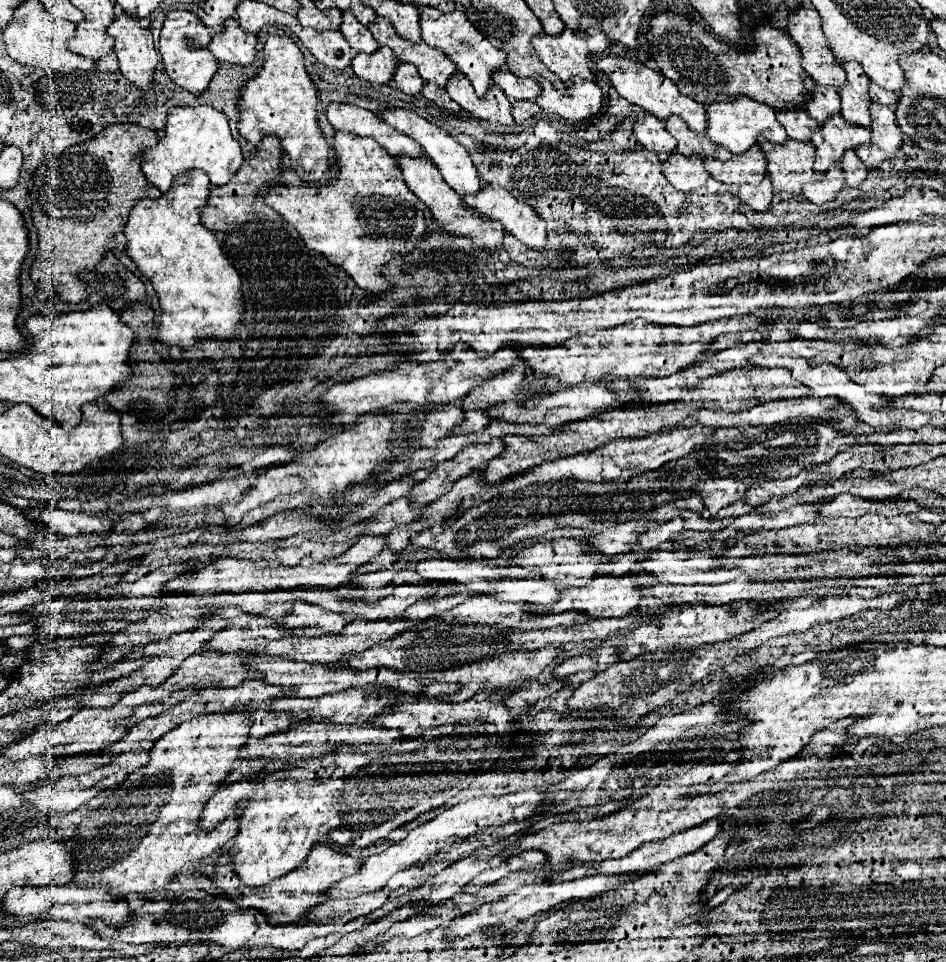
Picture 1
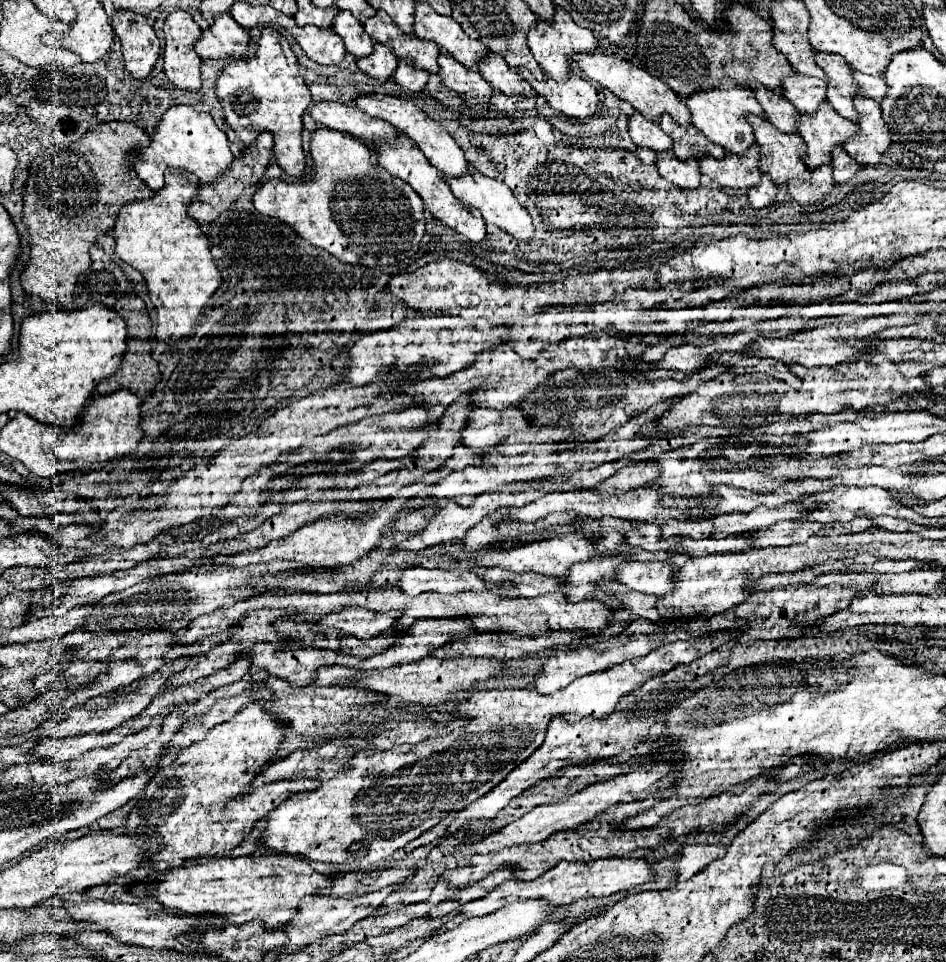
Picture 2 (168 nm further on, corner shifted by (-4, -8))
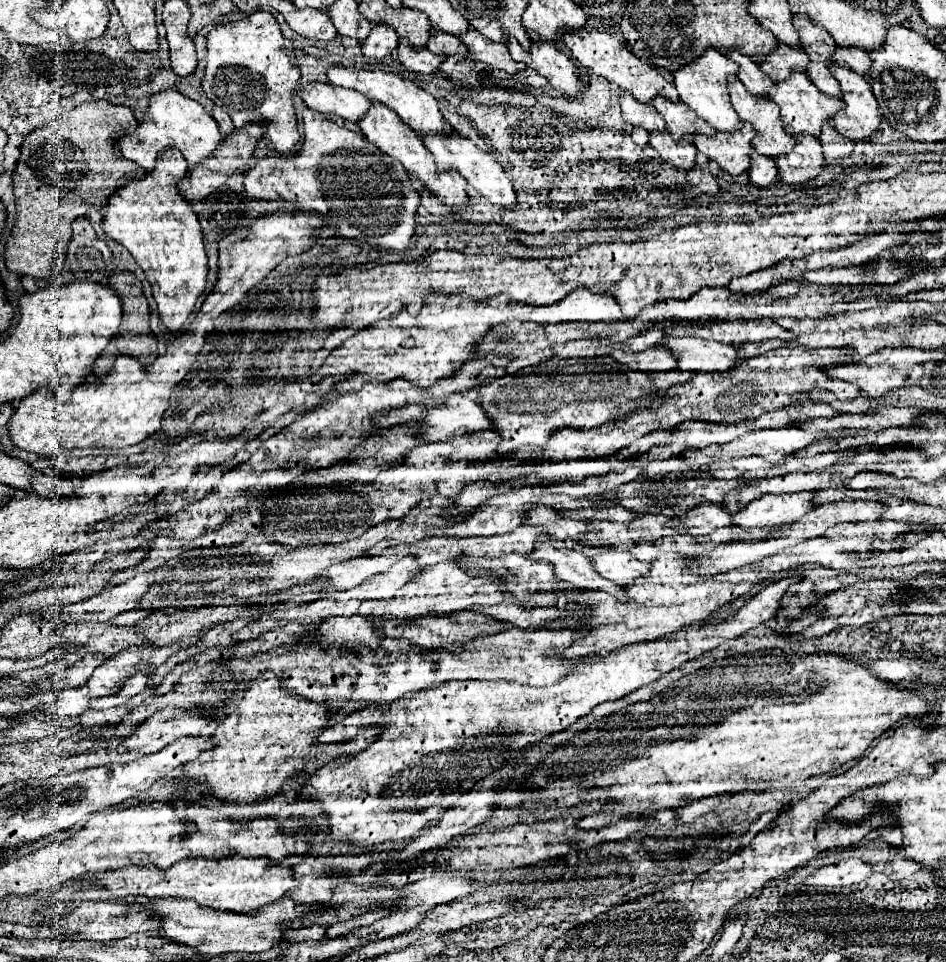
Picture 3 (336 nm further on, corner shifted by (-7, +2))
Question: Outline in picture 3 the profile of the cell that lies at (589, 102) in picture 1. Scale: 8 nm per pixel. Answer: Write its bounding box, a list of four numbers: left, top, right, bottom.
[507,36,582,96]

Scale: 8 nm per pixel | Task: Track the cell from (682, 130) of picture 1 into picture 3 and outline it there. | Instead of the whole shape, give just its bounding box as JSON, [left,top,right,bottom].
[652,96,716,140]

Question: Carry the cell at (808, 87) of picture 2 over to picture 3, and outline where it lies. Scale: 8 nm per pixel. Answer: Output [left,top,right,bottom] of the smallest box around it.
[758,44,806,82]

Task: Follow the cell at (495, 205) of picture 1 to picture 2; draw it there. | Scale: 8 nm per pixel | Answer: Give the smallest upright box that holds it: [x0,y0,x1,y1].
[447,172,533,242]

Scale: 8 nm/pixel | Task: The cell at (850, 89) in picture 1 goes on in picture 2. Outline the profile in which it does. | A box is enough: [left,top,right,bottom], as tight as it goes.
[815,52,859,122]

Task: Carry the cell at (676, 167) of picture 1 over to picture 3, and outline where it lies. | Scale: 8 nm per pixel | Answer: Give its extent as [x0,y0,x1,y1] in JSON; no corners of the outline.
[649,130,694,170]

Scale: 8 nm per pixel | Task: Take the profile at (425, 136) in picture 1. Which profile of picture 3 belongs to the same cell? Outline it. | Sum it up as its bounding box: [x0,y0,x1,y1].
[326,66,450,134]

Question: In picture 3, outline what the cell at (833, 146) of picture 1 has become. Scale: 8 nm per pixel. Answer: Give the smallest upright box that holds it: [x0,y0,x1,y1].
[768,70,842,136]

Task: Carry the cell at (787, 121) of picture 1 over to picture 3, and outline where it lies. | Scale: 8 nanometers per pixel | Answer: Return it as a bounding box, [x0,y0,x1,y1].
[728,52,772,98]

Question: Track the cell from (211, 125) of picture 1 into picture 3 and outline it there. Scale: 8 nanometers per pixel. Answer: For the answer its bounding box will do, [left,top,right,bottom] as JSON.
[118,90,220,172]

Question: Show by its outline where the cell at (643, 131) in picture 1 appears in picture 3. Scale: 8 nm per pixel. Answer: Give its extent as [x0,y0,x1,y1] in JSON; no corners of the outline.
[618,92,666,132]

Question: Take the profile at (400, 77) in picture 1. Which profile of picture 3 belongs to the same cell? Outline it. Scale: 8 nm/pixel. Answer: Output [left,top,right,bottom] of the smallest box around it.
[398,38,442,74]

